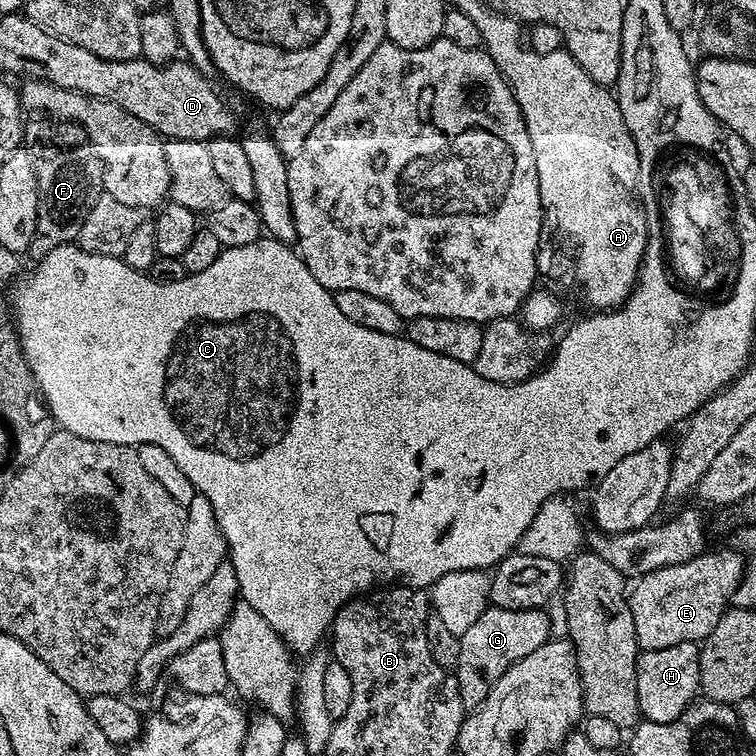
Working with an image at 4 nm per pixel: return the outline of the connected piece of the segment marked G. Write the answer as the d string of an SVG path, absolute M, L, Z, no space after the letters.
M489 606L466 630L466 634L460 637L460 649L458 650L458 666L454 670L458 690L462 694L462 702L465 709L476 708L490 694L494 682L514 666L526 654L538 650L553 635L552 624L548 621L547 611L531 608L530 610L506 610Z

